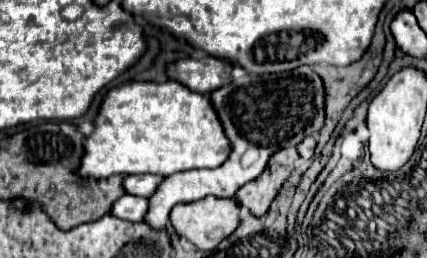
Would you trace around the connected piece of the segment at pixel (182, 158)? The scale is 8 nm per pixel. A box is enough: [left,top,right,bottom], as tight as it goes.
[78,80,230,178]

